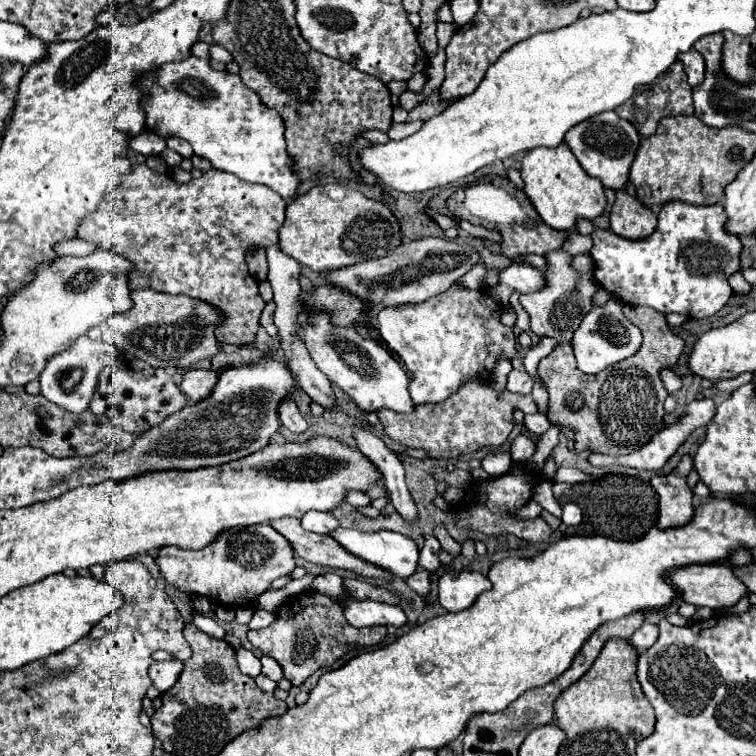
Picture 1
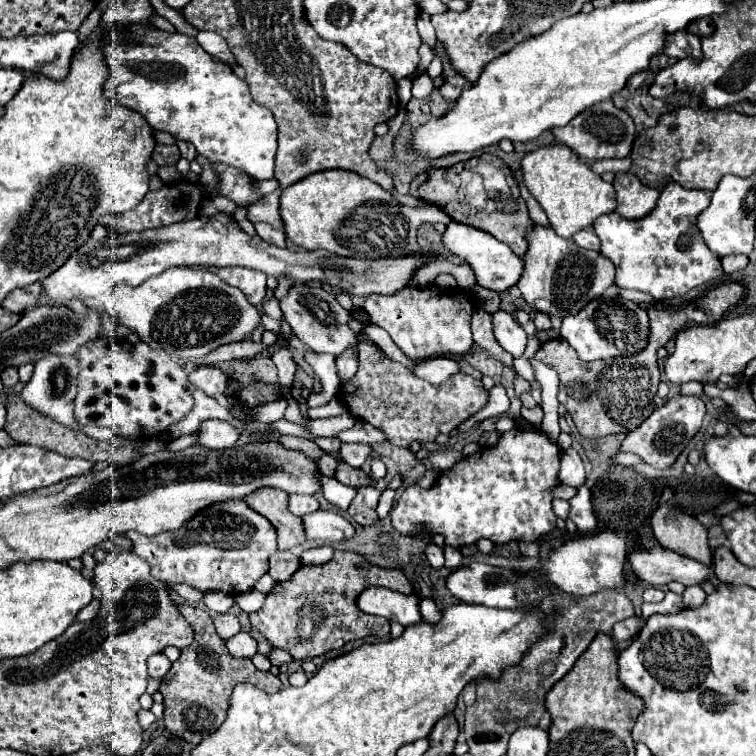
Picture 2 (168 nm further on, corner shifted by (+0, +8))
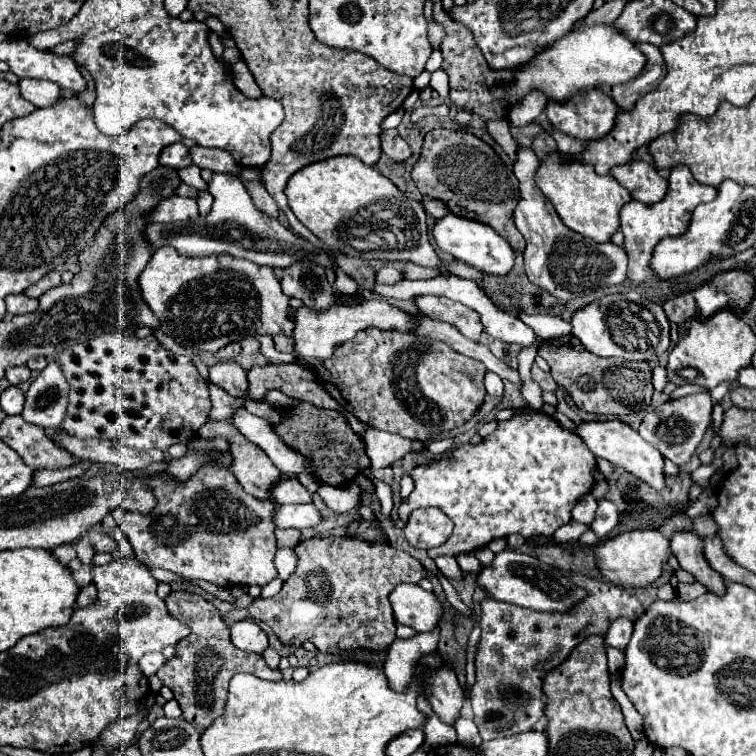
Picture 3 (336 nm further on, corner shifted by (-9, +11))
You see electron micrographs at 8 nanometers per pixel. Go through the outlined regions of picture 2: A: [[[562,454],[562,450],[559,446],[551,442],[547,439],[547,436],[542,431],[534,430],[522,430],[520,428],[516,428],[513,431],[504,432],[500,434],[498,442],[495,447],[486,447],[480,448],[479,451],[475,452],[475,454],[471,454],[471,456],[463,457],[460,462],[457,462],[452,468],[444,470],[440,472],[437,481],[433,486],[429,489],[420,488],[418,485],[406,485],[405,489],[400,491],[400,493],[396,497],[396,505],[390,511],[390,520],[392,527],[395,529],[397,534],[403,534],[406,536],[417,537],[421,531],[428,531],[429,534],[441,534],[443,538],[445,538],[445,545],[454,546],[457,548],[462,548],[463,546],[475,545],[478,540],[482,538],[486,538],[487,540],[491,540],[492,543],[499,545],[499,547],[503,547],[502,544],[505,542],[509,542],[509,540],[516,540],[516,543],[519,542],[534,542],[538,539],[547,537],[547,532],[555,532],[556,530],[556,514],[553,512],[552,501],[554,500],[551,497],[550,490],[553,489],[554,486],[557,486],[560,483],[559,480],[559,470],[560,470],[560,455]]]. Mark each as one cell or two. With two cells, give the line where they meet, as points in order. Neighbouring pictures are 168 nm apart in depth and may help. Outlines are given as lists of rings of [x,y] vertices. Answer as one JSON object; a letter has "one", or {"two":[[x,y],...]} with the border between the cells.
{"A":"one"}

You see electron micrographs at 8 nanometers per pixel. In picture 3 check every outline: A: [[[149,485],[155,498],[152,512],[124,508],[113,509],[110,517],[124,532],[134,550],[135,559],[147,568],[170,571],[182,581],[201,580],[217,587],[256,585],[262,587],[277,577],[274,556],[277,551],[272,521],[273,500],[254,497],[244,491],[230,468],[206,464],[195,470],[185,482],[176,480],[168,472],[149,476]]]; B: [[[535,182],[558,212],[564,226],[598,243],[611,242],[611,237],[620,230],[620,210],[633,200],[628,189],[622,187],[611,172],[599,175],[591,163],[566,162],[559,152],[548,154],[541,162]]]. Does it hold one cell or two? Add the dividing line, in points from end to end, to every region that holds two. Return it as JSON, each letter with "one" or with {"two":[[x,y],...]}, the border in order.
{"A":"one","B":"one"}

